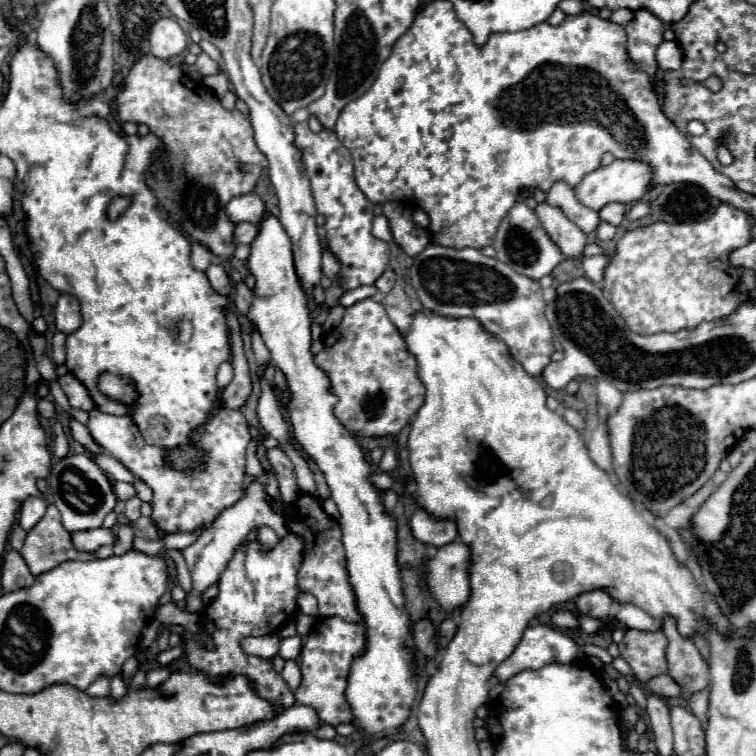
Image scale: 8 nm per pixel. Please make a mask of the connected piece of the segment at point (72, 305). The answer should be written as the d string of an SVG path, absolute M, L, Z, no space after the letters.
M61 294L55 306L55 324L63 334L73 334L81 326L81 308L79 300L71 294Z

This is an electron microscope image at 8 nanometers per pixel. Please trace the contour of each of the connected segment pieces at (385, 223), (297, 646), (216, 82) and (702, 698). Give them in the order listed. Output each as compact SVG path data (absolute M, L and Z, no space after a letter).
M381 214L375 218L373 222L373 234L379 238L379 240L385 240L385 242L393 242L393 236L391 236L391 228L389 228L389 220Z
M293 636L293 638L283 638L281 646L279 646L279 656L283 660L295 660L299 656L301 650L301 636Z
M217 74L217 76L203 78L203 84L205 84L209 90L213 90L213 94L215 94L215 96L223 96L223 94L227 92L227 86L229 86L229 82L227 82L225 74Z
M703 690L703 694L695 694L695 698L691 698L689 708L691 712L701 718L705 722L705 714L707 714L707 704L709 704L709 690Z

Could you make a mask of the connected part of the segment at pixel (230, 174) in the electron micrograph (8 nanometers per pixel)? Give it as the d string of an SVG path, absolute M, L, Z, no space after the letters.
M141 54L129 70L123 88L117 92L115 104L121 122L147 124L149 132L161 140L161 148L153 154L153 162L149 164L149 170L145 174L145 182L159 200L161 208L165 208L169 216L193 240L211 248L215 256L229 258L235 252L235 242L233 224L225 214L225 206L233 196L241 196L253 190L259 174L268 166L268 161L263 158L255 144L249 118L243 116L239 110L225 110L213 94L205 92L207 88L201 82L191 80L179 66L171 64L169 60L155 58L153 54Z

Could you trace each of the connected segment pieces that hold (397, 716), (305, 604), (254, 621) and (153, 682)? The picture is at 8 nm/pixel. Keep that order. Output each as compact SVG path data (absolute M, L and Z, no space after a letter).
M265 212L263 220L259 222L259 234L251 242L247 266L255 278L253 302L247 312L247 320L257 328L265 346L269 348L271 362L287 376L287 384L291 388L287 412L293 424L293 436L325 474L325 480L331 488L331 498L341 512L339 526L343 532L347 570L357 594L359 612L367 624L367 652L351 666L347 702L351 704L355 716L353 724L369 738L377 738L383 734L383 730L399 728L409 718L417 692L413 652L405 642L411 630L397 566L395 520L385 514L379 492L369 482L371 466L365 462L361 448L333 414L335 396L331 394L327 374L313 364L307 294L303 292L295 274L291 240L277 216Z
M303 592L299 596L299 610L305 612L305 614L309 614L309 616L317 616L317 600L315 600L315 596Z
M291 530L279 544L263 552L259 544L253 540L249 544L239 546L235 550L235 558L231 558L231 566L219 578L219 596L205 606L201 618L211 618L203 624L205 632L213 640L213 650L209 650L197 636L183 632L185 656L193 670L205 674L211 682L221 684L223 680L245 676L257 696L275 704L275 708L289 708L295 704L295 696L289 690L287 682L273 670L271 660L249 656L241 648L241 640L247 636L267 636L277 630L277 624L285 624L297 614L297 572L303 562L303 538L293 534Z
M167 668L151 670L151 672L147 672L147 686L149 686L149 688L157 688L157 686L161 686L167 678L169 678L169 670L167 670Z

